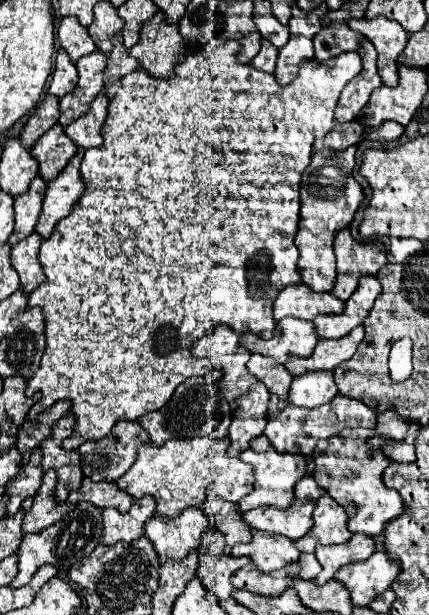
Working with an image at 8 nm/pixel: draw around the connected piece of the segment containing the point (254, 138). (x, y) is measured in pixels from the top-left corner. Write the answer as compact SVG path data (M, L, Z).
M224 46L195 52L187 56L185 62L175 66L175 76L169 80L157 80L143 68L135 68L131 74L121 78L121 88L109 102L109 116L103 126L103 146L87 150L81 162L81 176L87 188L71 214L59 220L53 234L41 244L39 260L45 268L47 280L29 294L29 306L39 306L45 314L47 348L39 370L27 382L27 396L41 392L49 398L73 400L71 412L77 416L75 432L79 432L83 440L103 438L111 432L115 422L137 420L147 412L163 408L185 376L203 377L209 374L210 360L194 357L191 344L211 330L211 326L227 324L241 334L251 330L263 338L271 338L275 330L273 300L285 286L301 282L301 274L297 270L299 250L295 246L295 234L299 230L301 176L309 166L315 138L325 136L335 126L335 106L339 94L343 86L361 72L361 58L359 54L343 52L335 58L323 60L321 80L315 92L299 90L299 96L285 96L285 86L278 85L273 74L256 70L251 64L239 64L235 54L226 53Z

